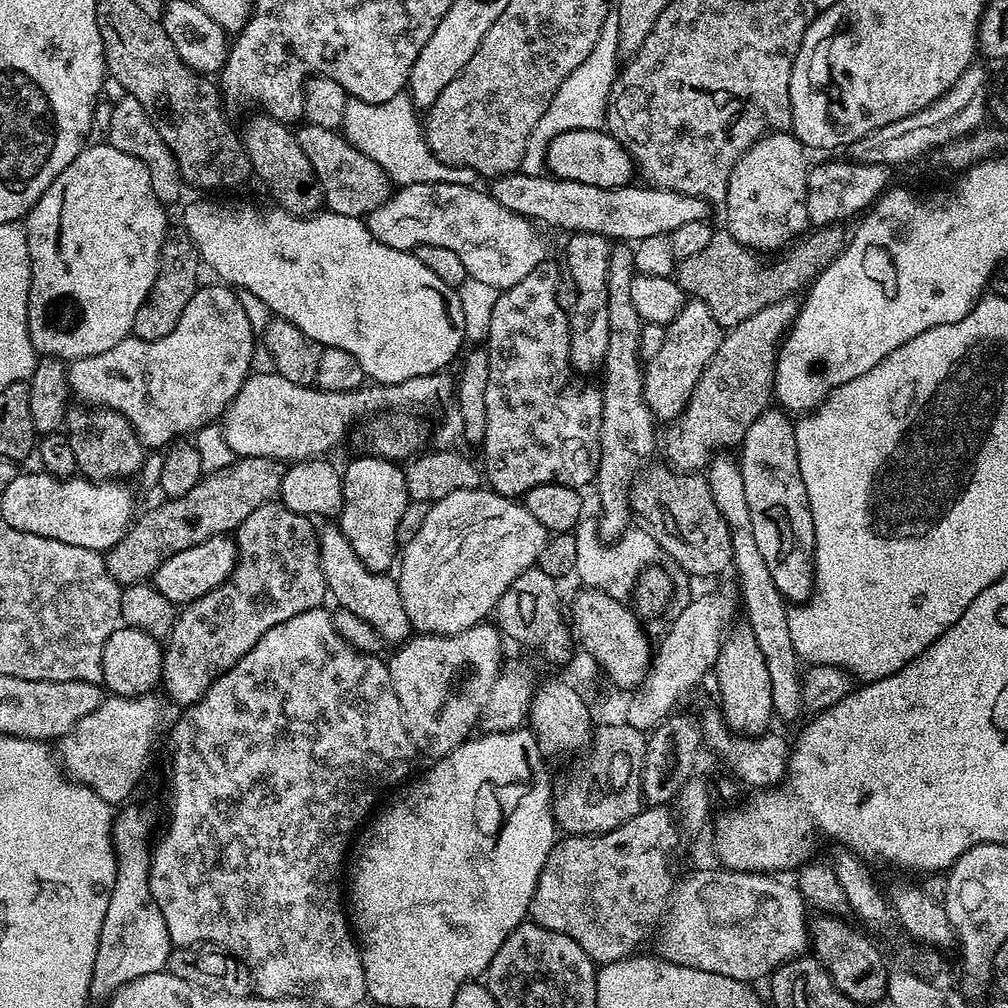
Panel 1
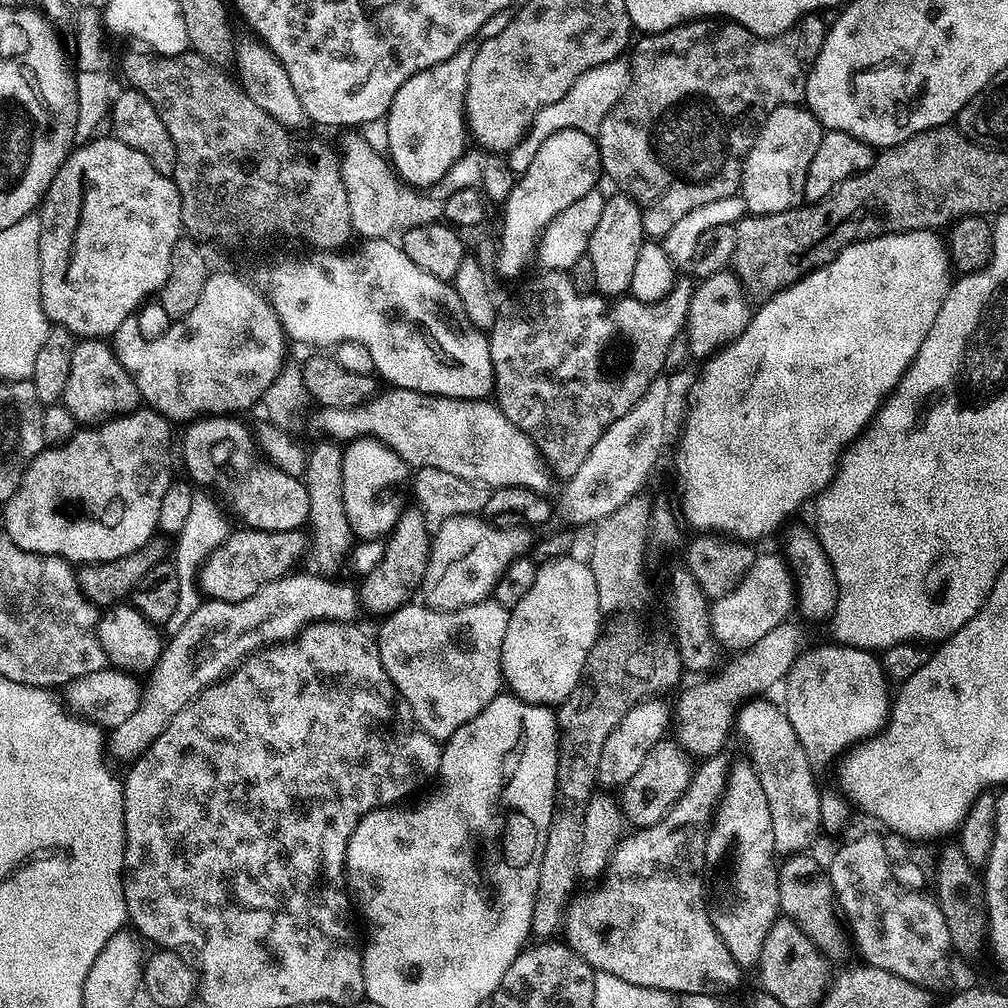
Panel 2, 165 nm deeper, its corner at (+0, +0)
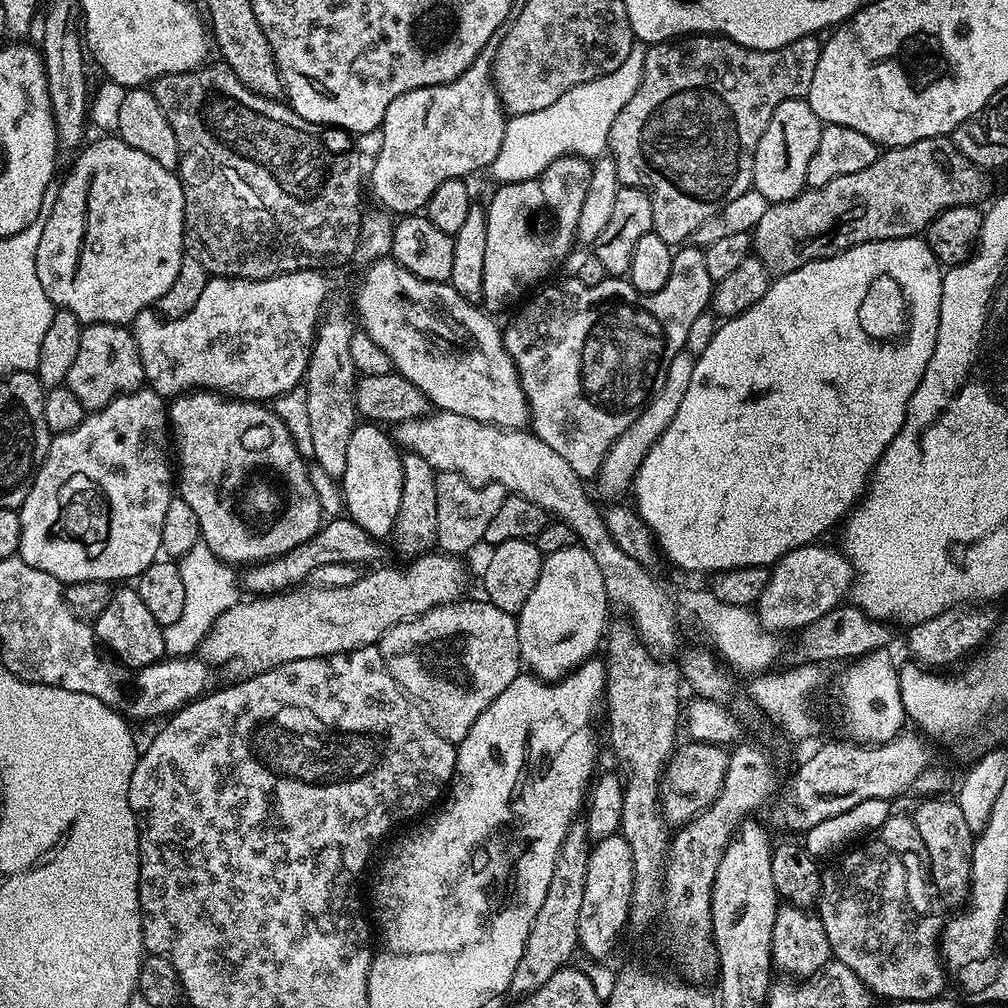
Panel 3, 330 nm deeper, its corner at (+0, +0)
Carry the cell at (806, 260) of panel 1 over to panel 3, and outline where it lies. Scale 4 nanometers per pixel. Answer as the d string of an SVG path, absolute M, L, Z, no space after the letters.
M947 136L922 138L901 148L890 148L881 151L874 163L866 166L866 170L858 170L858 174L834 178L834 182L826 182L824 188L808 188L793 200L769 203L766 214L762 214L758 226L750 233L754 254L763 261L769 273L783 274L815 260L837 256L859 244L919 237L946 209L967 204L976 206L981 203L979 200L987 201L988 176L987 171L977 168L970 158L963 156L956 149L956 143Z

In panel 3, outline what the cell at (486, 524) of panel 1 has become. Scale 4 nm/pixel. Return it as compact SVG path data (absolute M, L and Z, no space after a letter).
M688 350L680 352L674 358L674 362L670 362L666 386L648 404L648 408L636 419L634 426L626 430L626 434L618 437L612 449L608 451L598 477L600 492L608 499L606 501L615 501L617 499L615 496L620 496L623 492L627 493L631 489L632 482L636 479L636 471L642 466L646 454L654 446L654 442L660 440L660 435L666 430L666 426L670 426L674 414L678 414L678 406L690 386L690 378L694 374L696 365L696 356L690 352Z

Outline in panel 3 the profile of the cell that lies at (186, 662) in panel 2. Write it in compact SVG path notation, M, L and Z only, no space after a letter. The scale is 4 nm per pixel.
M432 550L423 556L415 557L408 569L380 568L377 572L361 575L353 585L326 588L319 586L300 586L295 590L284 590L279 594L268 594L263 598L248 598L227 609L216 621L201 641L198 652L209 665L232 664L244 660L248 670L277 668L279 664L294 662L302 658L329 656L335 652L353 652L356 648L375 645L398 622L420 616L432 608L443 604L455 604L465 595L468 572L463 559L440 550Z

